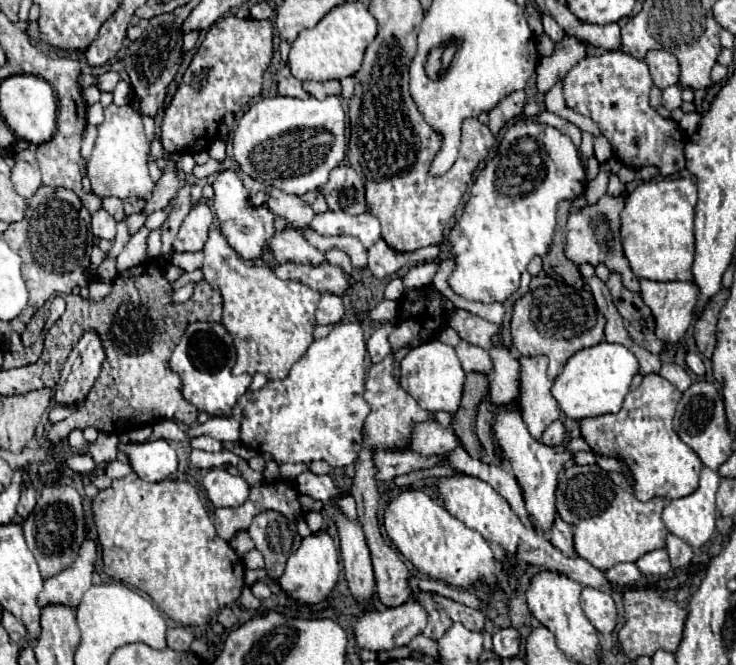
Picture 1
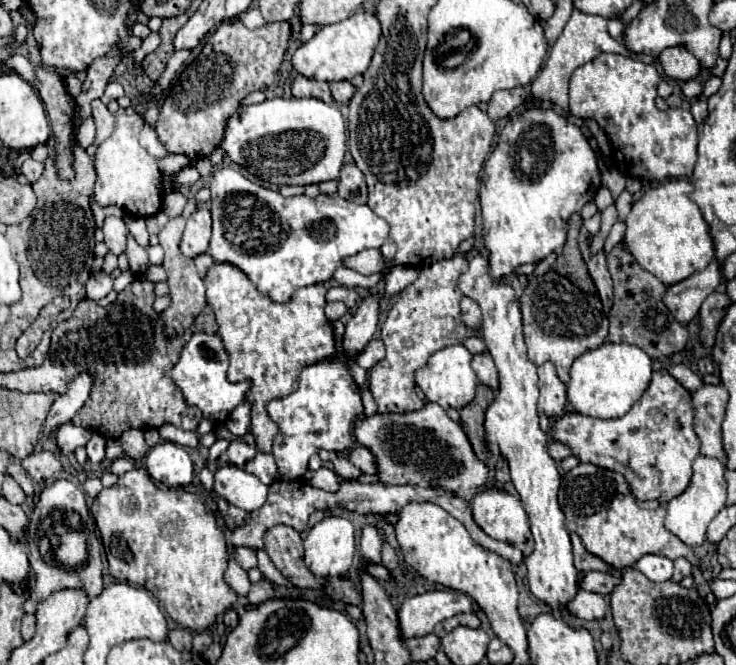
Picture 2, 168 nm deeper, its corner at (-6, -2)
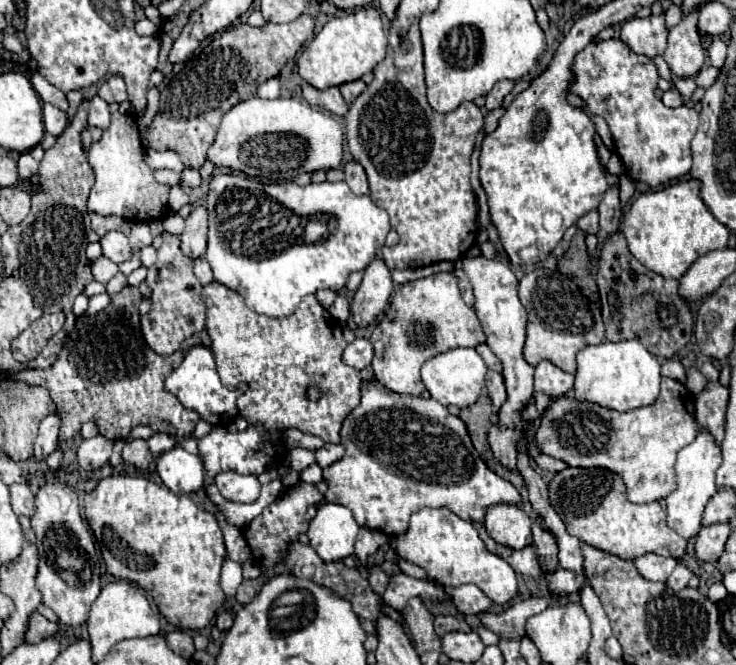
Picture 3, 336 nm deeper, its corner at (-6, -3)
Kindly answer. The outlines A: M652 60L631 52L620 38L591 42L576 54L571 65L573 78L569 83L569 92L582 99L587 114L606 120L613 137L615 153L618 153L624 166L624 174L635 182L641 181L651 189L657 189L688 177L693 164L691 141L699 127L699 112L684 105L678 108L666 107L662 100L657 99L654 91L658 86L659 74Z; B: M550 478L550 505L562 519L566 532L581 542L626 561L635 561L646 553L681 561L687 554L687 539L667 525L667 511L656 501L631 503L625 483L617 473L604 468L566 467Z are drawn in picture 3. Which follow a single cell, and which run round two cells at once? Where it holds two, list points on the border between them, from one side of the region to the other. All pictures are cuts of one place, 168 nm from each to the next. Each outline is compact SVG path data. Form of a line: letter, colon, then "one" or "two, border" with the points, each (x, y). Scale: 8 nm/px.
A: one
B: one

